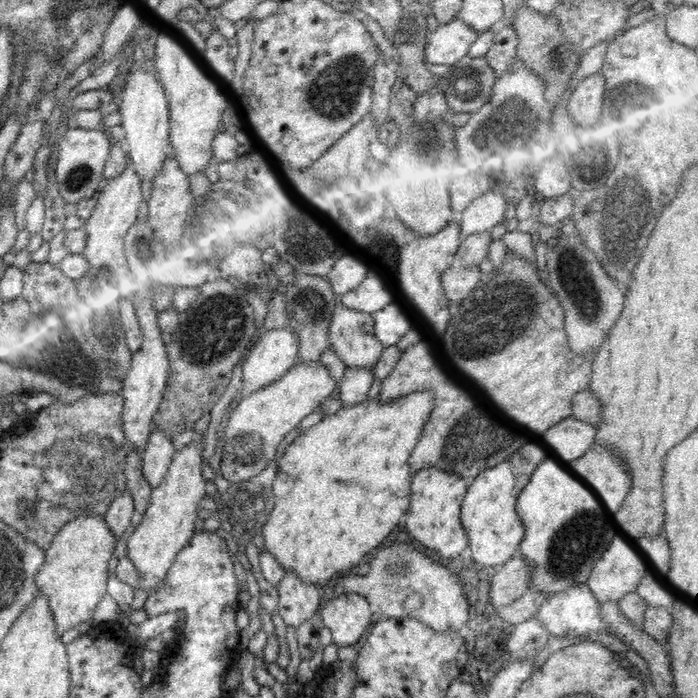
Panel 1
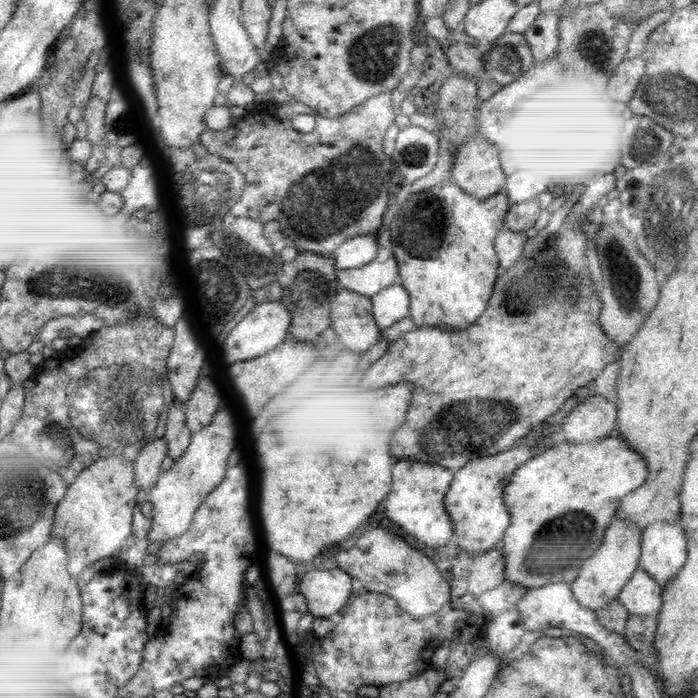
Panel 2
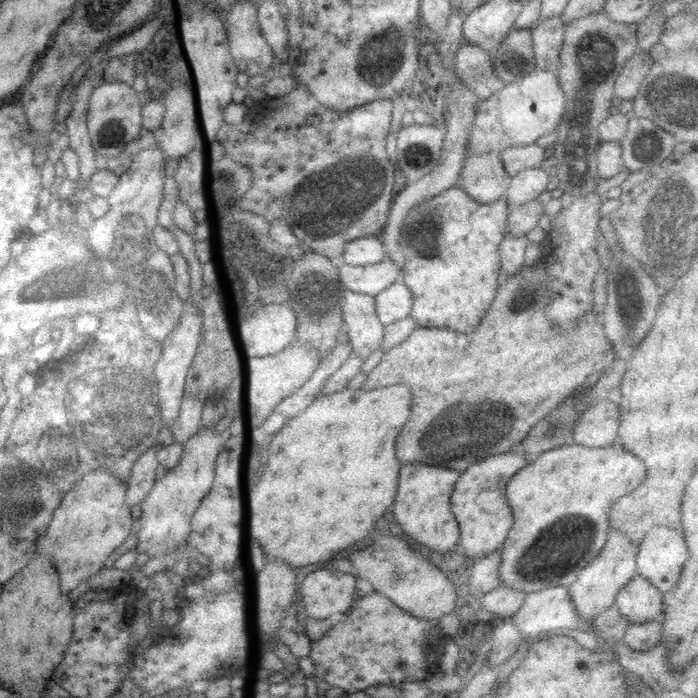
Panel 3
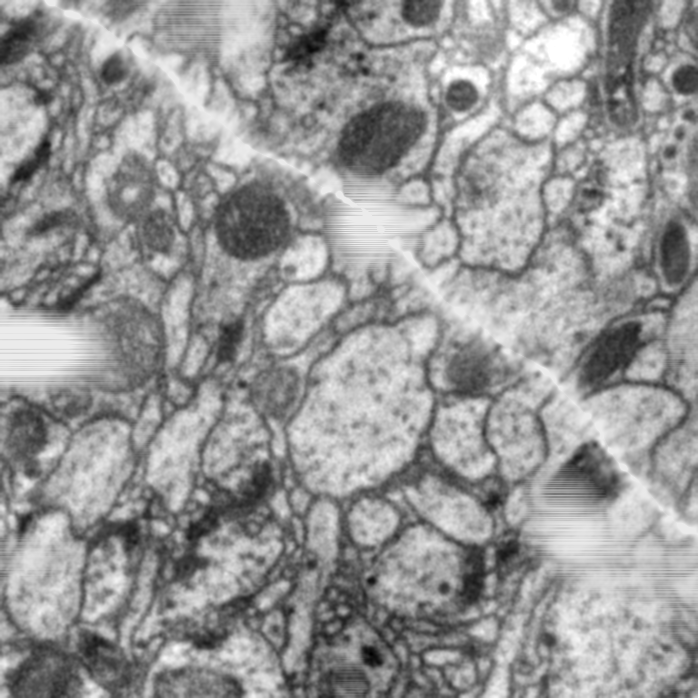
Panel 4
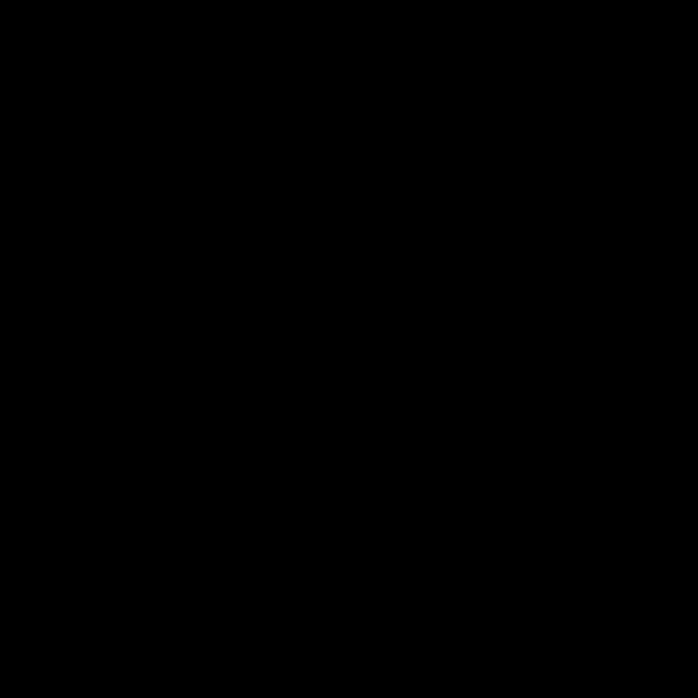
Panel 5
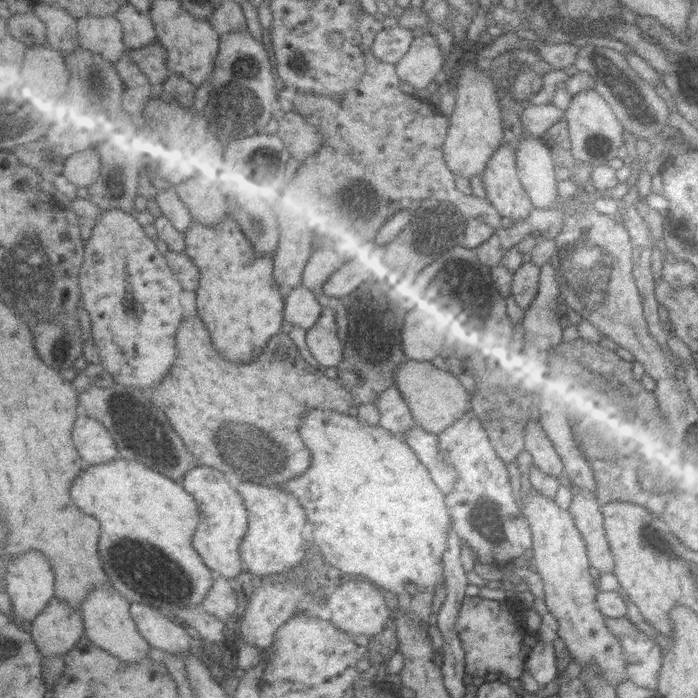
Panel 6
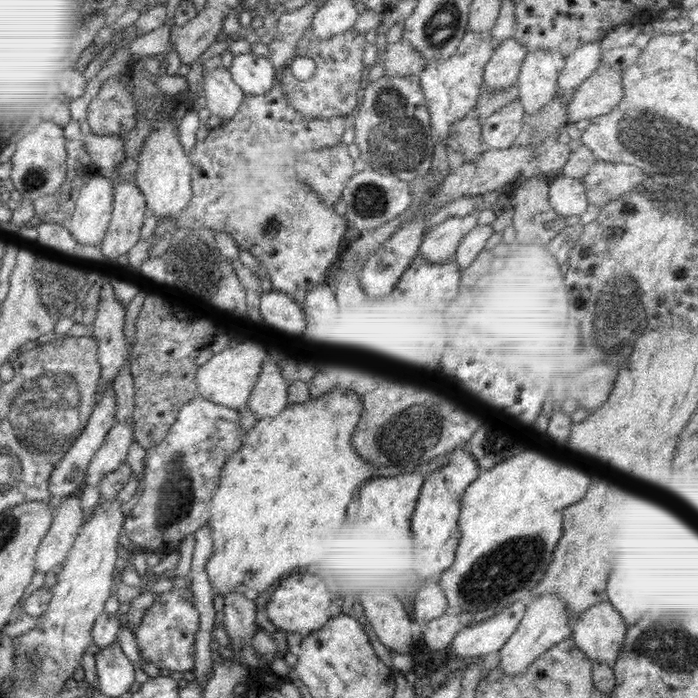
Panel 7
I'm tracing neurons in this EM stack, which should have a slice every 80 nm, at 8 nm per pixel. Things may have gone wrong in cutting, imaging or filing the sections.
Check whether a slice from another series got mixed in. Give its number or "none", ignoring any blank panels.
none

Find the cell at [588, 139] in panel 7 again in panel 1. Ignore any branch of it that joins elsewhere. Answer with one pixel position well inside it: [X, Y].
[646, 77]

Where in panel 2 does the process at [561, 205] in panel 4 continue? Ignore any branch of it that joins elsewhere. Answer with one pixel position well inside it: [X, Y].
[508, 246]

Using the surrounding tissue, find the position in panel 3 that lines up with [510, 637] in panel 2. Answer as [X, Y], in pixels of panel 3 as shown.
[513, 634]

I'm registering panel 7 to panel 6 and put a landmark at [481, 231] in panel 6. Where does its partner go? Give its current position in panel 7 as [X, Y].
[149, 265]

